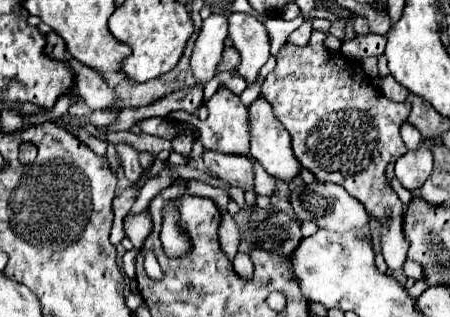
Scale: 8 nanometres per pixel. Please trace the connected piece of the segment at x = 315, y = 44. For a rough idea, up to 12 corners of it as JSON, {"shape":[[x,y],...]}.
{"shape":[[345,22],[285,44],[261,92],[303,168],[383,224],[389,270],[407,258],[385,176],[407,152],[411,102],[325,48]]}

